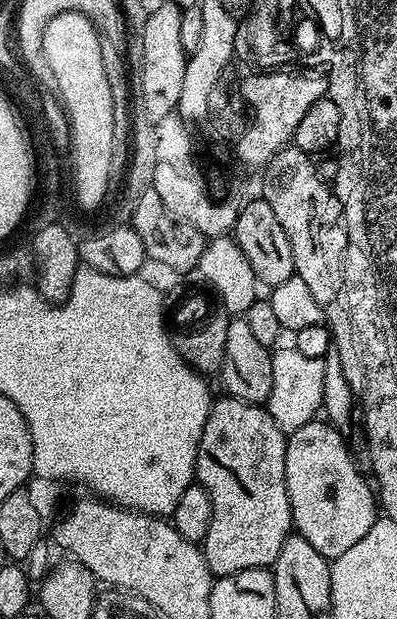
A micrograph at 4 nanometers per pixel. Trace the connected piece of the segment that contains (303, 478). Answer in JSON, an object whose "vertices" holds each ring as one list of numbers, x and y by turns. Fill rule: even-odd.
{"vertices":[[319,418,287,436,285,482,291,503,291,523,317,554,328,558,345,554,349,546,361,542,377,519,376,493,371,493,372,485,369,480,367,485,366,478,359,473,343,436,340,429]]}

